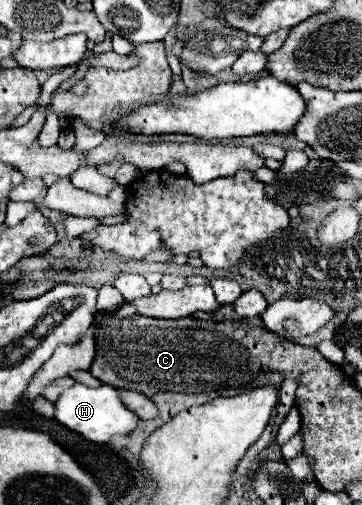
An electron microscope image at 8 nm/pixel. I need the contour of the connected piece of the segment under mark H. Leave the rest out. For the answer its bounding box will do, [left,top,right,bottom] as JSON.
[55,382,139,444]

